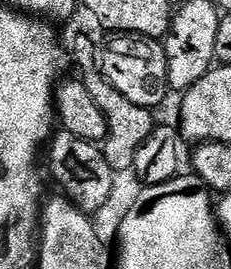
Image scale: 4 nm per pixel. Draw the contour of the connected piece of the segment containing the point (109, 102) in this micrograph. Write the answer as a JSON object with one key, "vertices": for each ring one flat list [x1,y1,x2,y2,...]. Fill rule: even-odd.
{"vertices":[[80,37,72,45,72,53,76,56,76,61,80,64,82,80,86,91,90,91,90,96,94,98,94,103,98,103,98,107,102,107,102,115,106,115,106,127,108,134,102,142,102,148,105,153,106,162,109,163,114,173,126,171,132,168,134,159,138,155,138,151,142,147,142,143,146,143,146,139,152,134,154,128,153,110,146,107,138,107,138,103,130,103,130,99,126,99,126,95,122,95,122,91,118,91,113,87,100,70,100,62,98,60,98,45,95,45,88,37]]}

